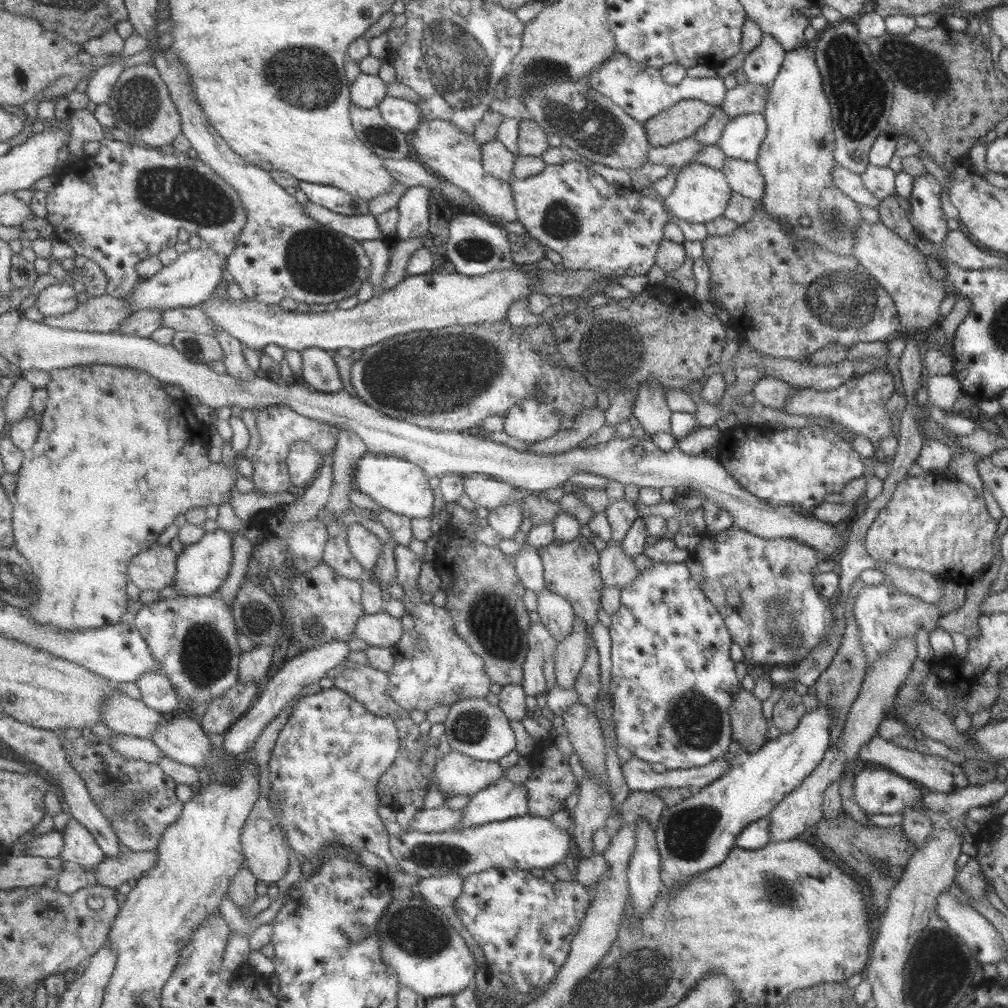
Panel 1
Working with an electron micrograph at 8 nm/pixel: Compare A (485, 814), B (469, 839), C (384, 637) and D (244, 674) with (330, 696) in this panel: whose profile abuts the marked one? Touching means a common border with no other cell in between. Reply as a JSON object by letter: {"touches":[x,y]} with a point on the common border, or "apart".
{"A":"apart","B":{"touches":[392,856]},"C":"apart","D":"apart"}

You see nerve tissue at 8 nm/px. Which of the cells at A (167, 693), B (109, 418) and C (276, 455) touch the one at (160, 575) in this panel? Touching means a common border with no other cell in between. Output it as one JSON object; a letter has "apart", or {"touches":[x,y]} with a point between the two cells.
{"A":"apart","B":{"touches":[134,557]},"C":"apart"}

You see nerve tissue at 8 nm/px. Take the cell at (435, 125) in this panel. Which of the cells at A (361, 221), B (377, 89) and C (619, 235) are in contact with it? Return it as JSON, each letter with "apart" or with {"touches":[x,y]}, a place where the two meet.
{"A":"apart","B":"apart","C":{"touches":[512,201]}}

